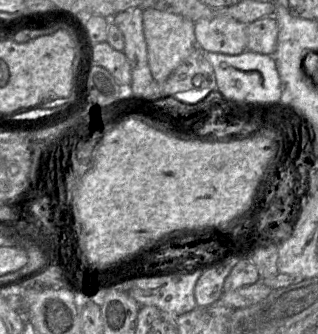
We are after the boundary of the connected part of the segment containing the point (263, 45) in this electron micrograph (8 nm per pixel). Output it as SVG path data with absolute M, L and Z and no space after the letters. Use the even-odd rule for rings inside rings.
M273 16L264 17L247 25L247 50L273 55L276 51L278 24Z

